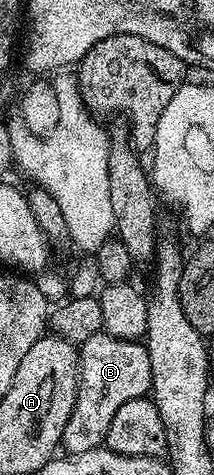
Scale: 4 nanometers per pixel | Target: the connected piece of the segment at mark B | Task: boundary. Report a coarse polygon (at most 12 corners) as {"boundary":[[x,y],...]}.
{"boundary":[[107,333],[78,347],[63,446],[103,444],[114,413],[151,390],[143,342]]}

